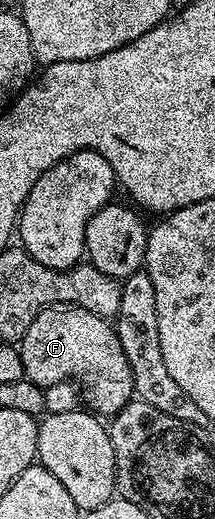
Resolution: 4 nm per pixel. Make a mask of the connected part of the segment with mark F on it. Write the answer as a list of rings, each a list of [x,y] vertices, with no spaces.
[[[74,307],[42,309],[29,323],[29,331],[25,331],[17,348],[26,380],[46,387],[74,379],[81,386],[82,400],[87,400],[86,408],[96,414],[120,413],[133,399],[135,385],[129,359],[121,351],[114,324],[108,318],[93,315],[93,311]]]

